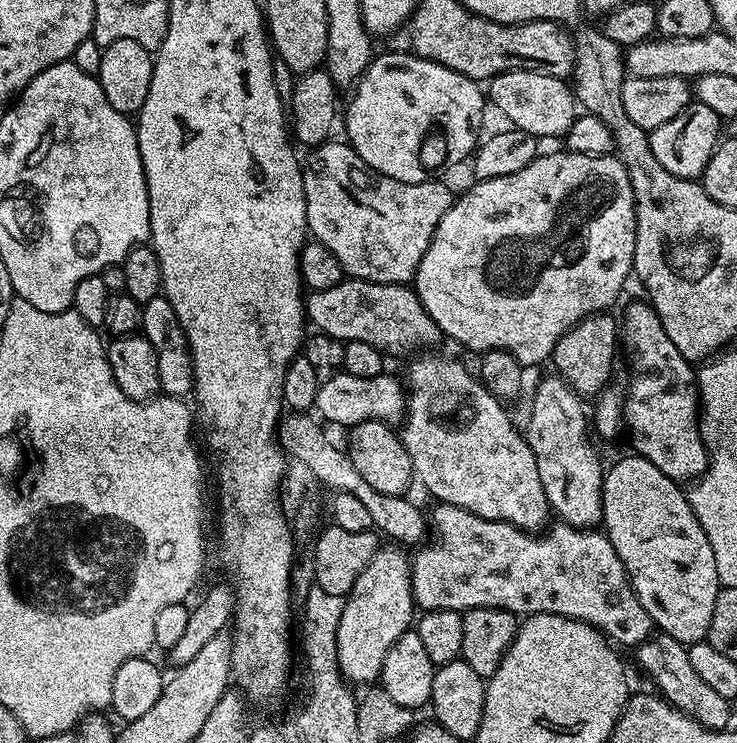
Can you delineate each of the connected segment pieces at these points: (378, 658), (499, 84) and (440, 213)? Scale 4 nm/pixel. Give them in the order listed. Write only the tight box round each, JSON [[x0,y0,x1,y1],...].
[[338,546,414,685],[486,70,578,138],[303,138,454,285]]

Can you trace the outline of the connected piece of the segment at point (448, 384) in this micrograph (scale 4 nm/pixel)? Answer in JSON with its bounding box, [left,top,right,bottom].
[402,354,550,533]

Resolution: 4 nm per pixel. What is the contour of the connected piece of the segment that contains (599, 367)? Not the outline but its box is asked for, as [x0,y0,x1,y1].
[550,314,618,398]

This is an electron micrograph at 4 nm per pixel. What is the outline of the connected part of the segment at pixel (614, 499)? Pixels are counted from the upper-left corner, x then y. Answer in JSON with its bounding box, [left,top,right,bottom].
[603,455,721,646]

